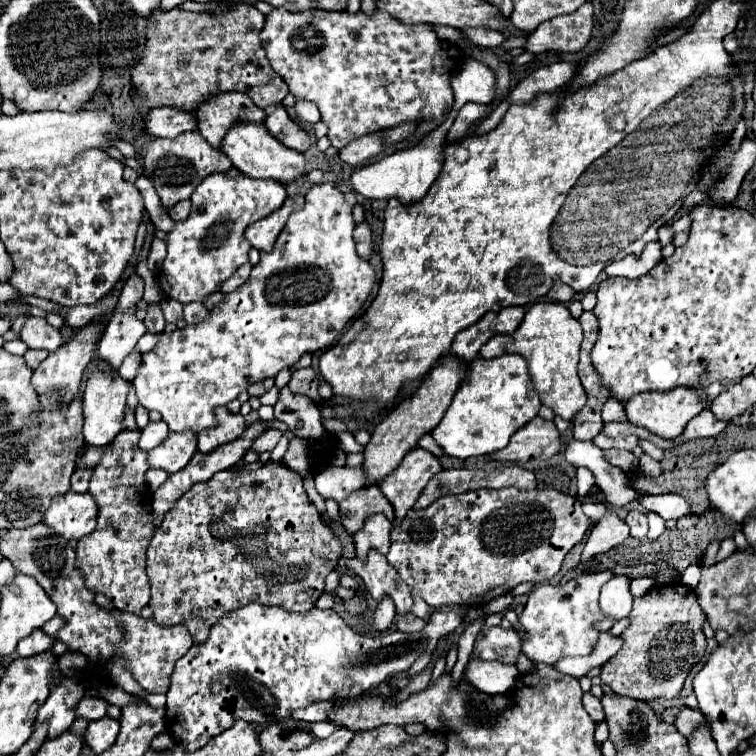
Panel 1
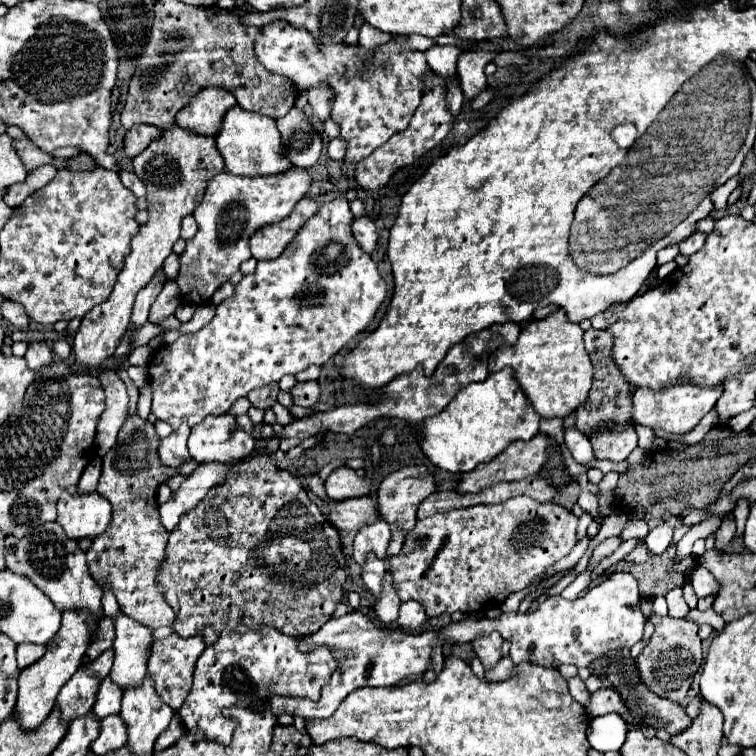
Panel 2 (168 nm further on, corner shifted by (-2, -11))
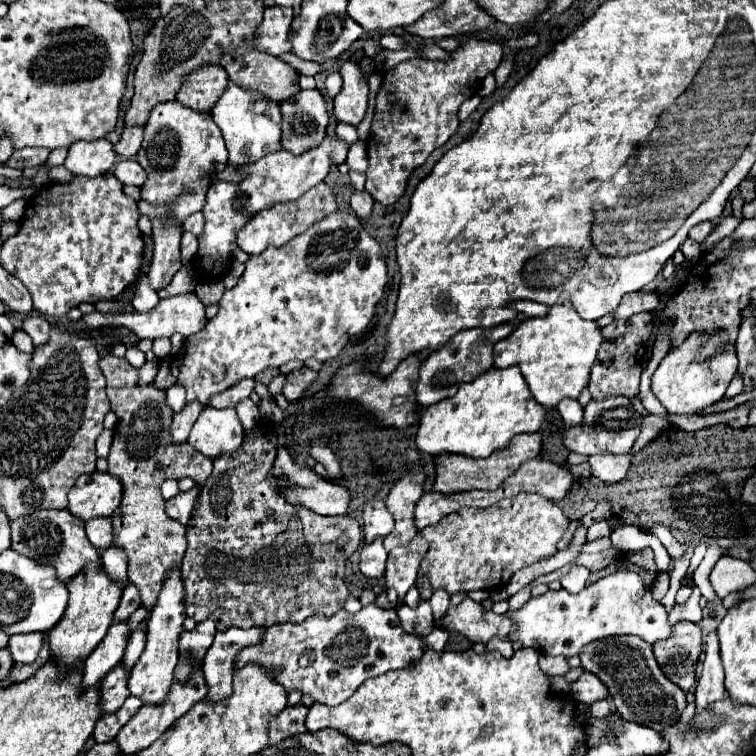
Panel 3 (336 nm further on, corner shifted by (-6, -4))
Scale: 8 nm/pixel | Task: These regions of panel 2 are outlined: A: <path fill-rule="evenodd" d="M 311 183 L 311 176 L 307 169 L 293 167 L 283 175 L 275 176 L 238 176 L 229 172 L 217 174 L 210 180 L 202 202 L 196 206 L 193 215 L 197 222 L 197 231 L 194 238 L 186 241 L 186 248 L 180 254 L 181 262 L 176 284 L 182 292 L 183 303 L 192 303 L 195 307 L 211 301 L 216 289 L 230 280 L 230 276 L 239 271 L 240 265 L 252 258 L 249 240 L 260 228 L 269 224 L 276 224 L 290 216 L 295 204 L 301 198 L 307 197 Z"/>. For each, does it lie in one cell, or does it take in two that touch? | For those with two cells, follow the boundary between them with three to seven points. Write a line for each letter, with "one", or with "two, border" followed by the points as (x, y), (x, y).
A: one

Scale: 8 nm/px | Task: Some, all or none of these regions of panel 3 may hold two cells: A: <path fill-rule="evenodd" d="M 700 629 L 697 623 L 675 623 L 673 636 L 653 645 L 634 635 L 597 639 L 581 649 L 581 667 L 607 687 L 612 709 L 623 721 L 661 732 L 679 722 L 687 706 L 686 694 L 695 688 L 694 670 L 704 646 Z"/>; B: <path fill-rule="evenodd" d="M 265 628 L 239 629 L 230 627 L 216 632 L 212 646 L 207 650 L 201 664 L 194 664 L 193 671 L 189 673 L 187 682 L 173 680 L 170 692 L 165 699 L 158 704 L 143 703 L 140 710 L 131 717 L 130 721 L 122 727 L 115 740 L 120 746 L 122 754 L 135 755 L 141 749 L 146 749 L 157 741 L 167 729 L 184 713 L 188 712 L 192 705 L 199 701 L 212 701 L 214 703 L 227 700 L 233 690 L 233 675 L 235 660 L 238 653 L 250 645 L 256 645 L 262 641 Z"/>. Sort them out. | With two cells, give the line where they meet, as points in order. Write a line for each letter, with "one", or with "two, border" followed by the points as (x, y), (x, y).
A: two, border (653, 645), (652, 652), (659, 667), (685, 694)
B: two, border (201, 663), (202, 675), (206, 686), (205, 699)

